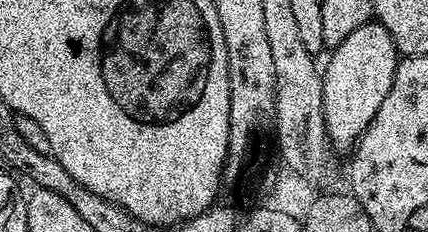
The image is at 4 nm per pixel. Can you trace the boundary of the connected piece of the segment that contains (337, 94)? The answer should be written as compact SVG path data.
M373 22L358 26L354 34L348 35L338 47L331 49L329 56L332 57L328 65L324 64L322 68L325 130L333 149L351 150L370 126L374 114L378 114L378 106L382 106L386 94L390 94L390 86L394 86L398 53L394 38L390 38L390 30L379 22Z

